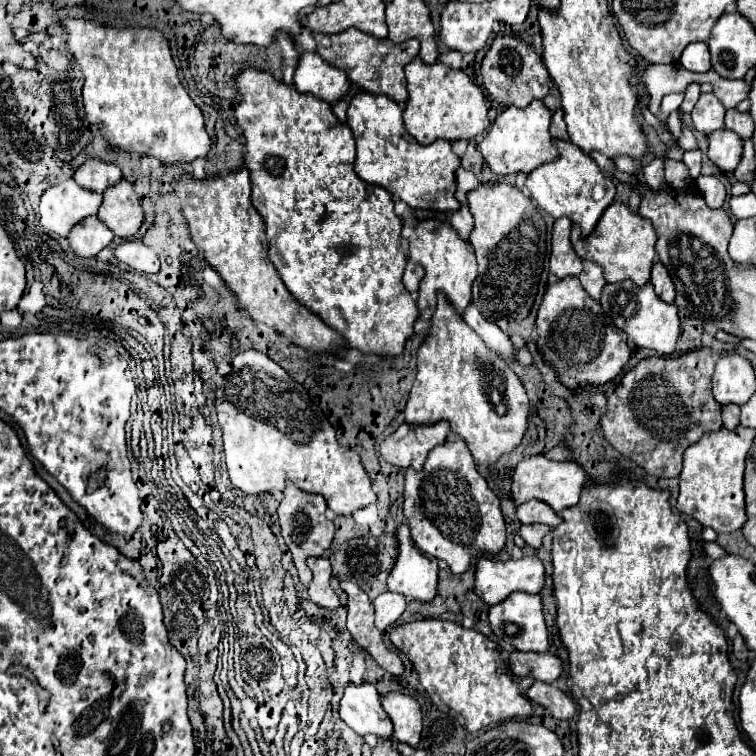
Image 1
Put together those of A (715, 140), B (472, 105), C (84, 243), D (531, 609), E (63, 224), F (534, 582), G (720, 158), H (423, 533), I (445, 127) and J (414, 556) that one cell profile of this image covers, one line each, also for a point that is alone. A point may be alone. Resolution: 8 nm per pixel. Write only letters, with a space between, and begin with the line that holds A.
A G
B I
C
D
E
F
H
J

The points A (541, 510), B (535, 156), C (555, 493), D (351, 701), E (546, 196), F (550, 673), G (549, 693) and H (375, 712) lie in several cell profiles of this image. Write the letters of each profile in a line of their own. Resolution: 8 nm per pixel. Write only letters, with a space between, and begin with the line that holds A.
A
B
C
D H
E
F
G

